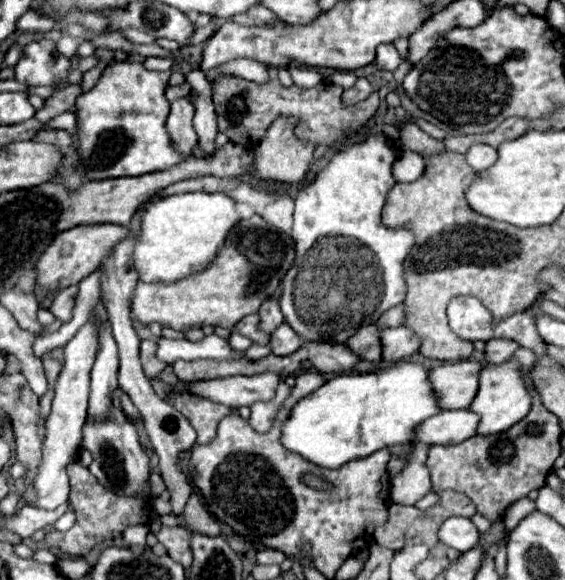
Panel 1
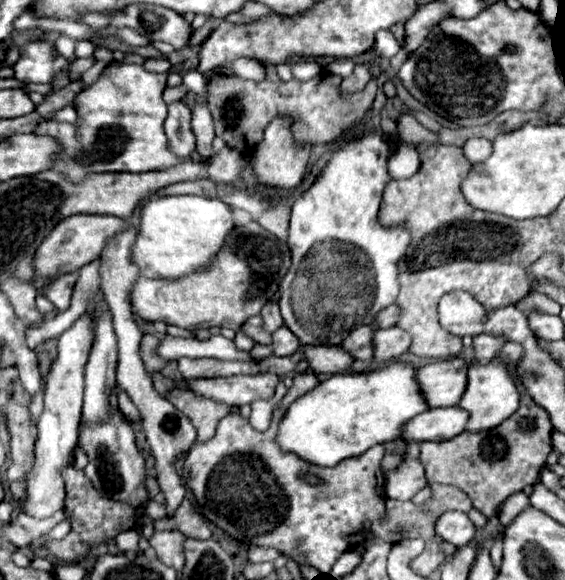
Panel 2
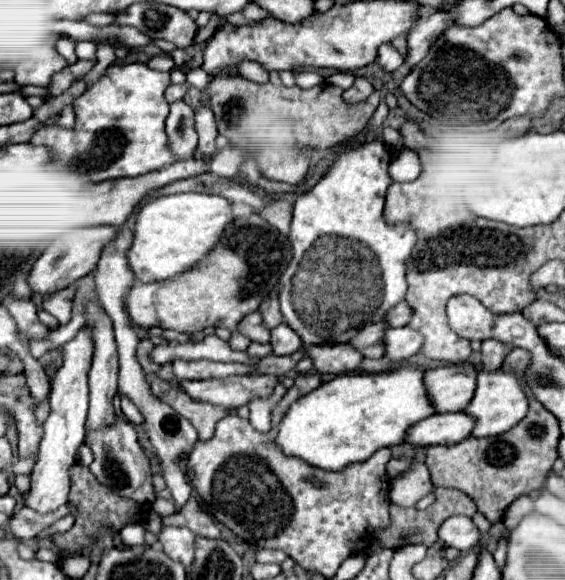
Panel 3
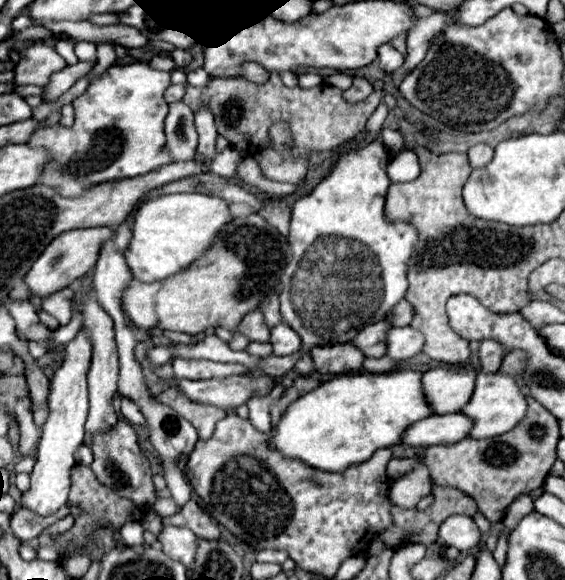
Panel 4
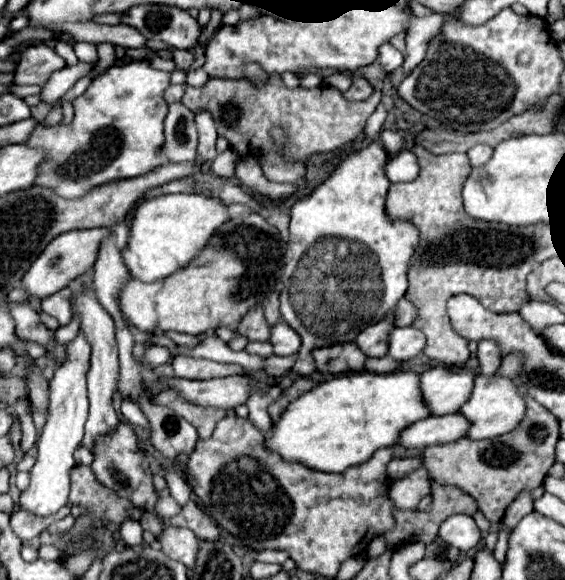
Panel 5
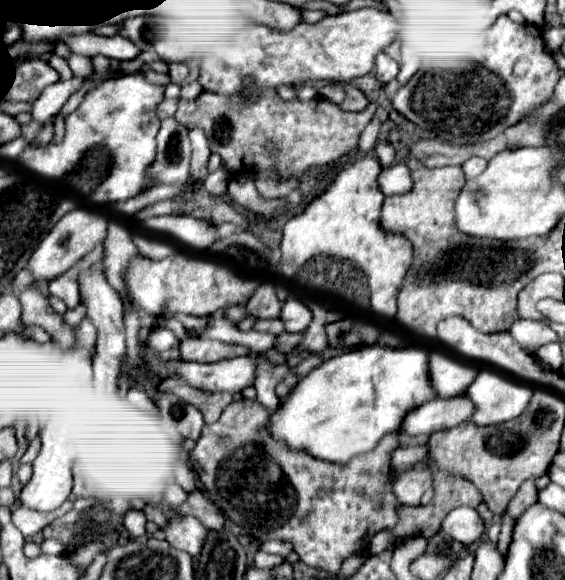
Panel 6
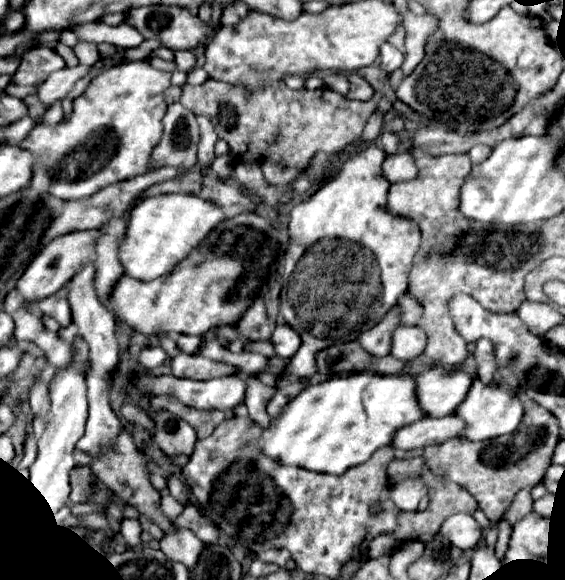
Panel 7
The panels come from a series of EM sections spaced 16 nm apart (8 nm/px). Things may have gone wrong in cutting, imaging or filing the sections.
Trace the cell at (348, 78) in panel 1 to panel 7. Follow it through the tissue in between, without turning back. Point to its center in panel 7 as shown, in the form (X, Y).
(337, 83)

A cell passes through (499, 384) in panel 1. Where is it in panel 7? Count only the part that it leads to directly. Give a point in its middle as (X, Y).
(489, 412)

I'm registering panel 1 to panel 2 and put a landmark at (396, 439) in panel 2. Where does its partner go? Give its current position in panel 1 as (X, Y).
(403, 442)

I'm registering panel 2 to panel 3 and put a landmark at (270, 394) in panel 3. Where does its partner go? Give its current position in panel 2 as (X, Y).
(270, 393)

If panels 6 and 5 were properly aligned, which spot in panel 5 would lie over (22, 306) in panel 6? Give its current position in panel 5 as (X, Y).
(15, 322)

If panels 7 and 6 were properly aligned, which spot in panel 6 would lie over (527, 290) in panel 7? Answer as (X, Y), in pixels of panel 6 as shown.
(519, 308)

